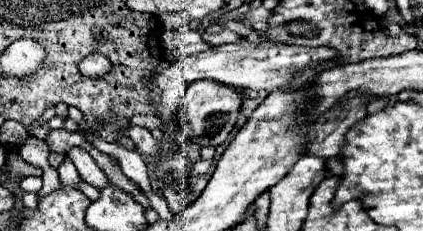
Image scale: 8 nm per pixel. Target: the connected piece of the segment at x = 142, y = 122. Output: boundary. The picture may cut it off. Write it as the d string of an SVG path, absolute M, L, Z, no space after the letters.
M149 114L149 116L137 116L137 118L131 118L131 124L137 124L137 126L143 126L147 130L161 130L163 128L163 122L161 118L157 118L155 114Z

